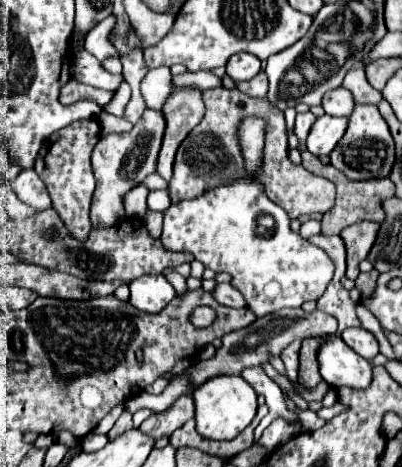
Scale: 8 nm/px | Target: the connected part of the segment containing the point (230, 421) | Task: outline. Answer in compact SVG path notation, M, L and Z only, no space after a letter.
M222 375L222 377L214 377L206 383L202 383L194 393L194 403L196 403L196 431L206 437L206 439L214 439L214 441L230 441L234 439L240 431L244 431L254 415L256 415L256 391L238 375Z

